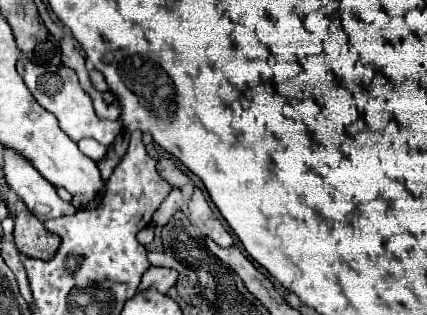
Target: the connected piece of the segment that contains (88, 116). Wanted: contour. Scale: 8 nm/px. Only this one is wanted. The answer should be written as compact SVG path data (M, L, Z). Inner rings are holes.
M20 58L18 60L18 72L20 76L24 78L28 90L32 92L34 100L48 112L52 112L58 122L60 122L60 128L74 140L82 140L82 138L94 138L96 142L100 142L102 146L112 146L116 136L122 132L124 124L122 120L102 120L98 118L94 106L92 106L92 100L90 96L80 88L78 84L78 76L74 70L70 70L68 66L46 66L46 64L34 64L30 62L28 58Z

